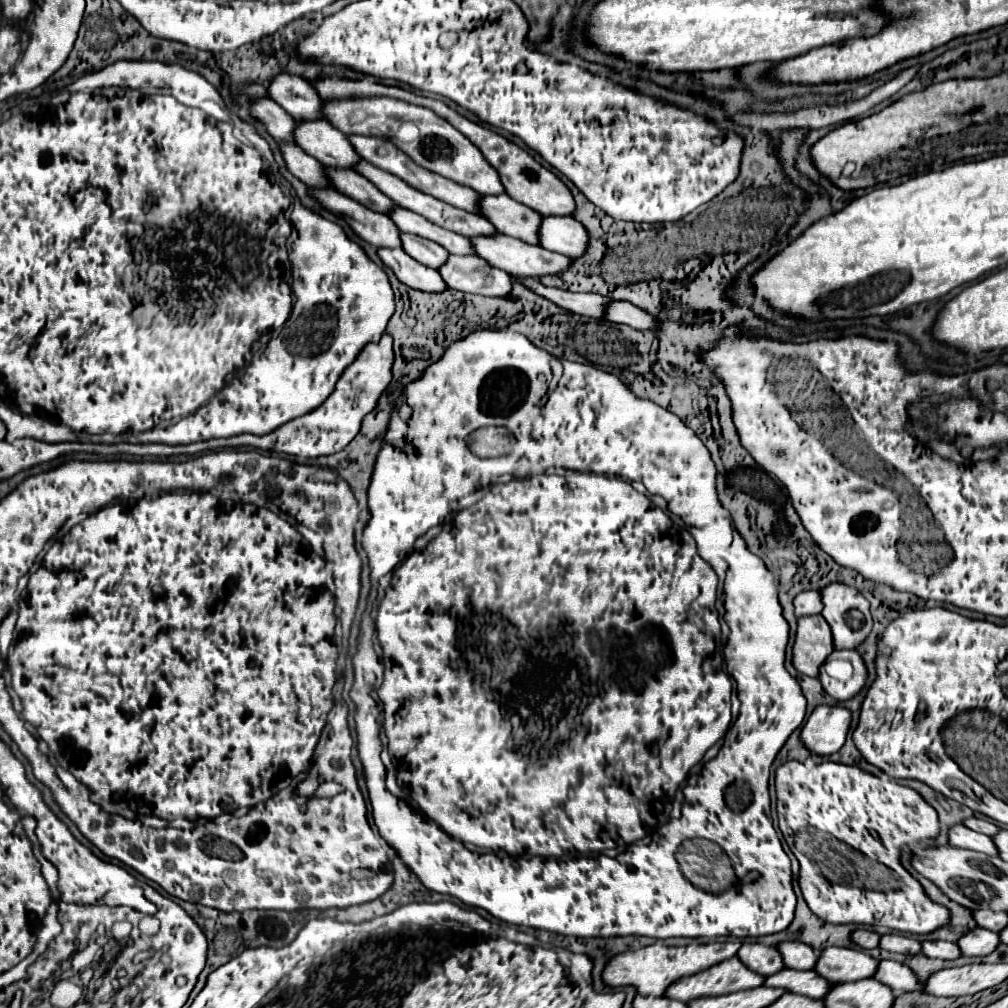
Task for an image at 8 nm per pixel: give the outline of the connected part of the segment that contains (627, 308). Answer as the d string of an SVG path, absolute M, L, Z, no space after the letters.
M610 300L610 304L606 304L606 318L604 320L616 322L616 324L628 324L638 330L658 326L658 322L648 312L632 306L630 302L620 302L620 300Z

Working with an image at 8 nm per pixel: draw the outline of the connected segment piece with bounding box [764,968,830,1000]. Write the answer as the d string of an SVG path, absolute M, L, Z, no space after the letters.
M784 968L782 972L776 972L774 976L768 976L764 980L764 986L786 988L788 992L802 994L802 996L816 998L816 1000L822 1000L824 994L830 990L830 984L822 976L818 976L814 970L794 972L790 968Z

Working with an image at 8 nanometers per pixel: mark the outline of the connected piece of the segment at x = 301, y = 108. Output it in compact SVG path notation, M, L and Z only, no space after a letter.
M274 76L274 80L268 86L268 98L272 98L278 106L286 108L286 112L290 112L290 116L294 116L296 120L322 118L322 98L300 76Z

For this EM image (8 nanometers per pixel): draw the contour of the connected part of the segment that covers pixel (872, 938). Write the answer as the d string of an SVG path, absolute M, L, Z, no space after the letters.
M858 928L858 930L854 930L854 932L850 934L850 938L852 938L860 948L876 948L880 934L876 934L876 932L872 932L872 930L862 930L862 928Z

